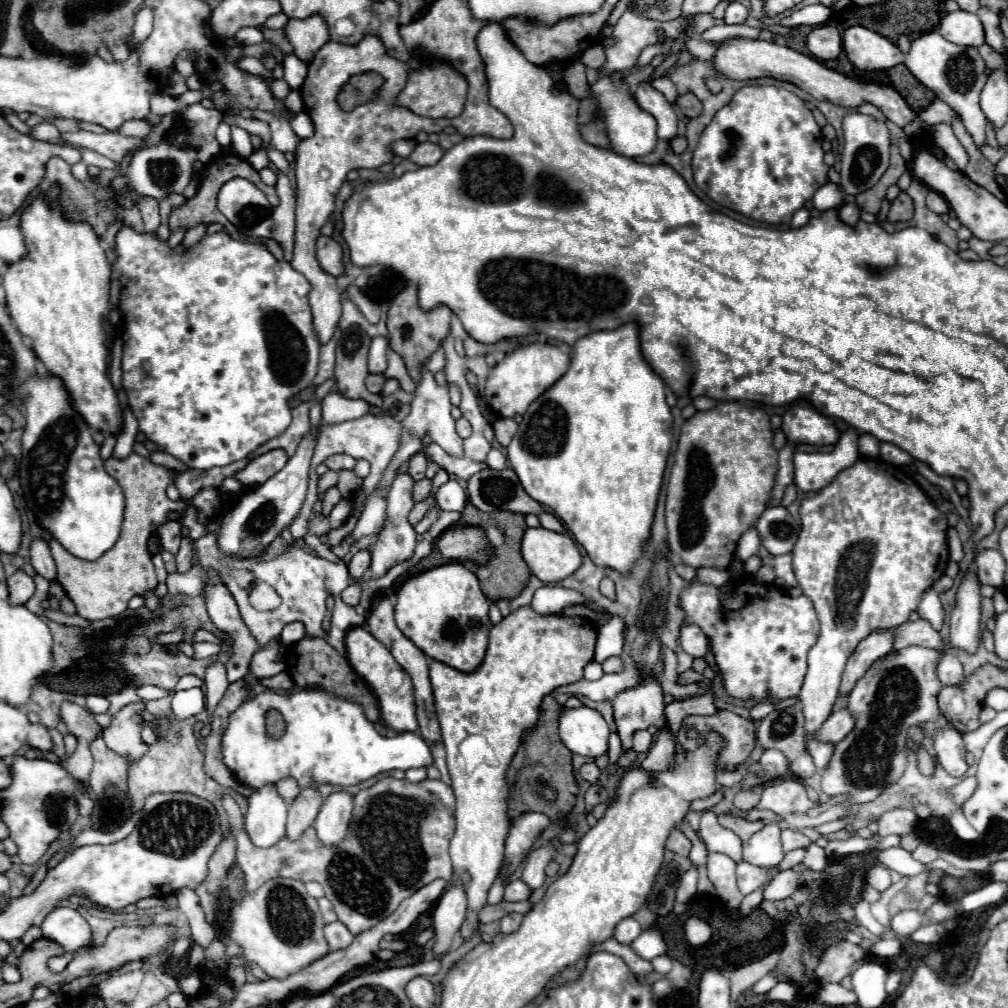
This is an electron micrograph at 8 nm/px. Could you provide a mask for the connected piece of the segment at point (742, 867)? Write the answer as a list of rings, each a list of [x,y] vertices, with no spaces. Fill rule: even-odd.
[[[748,862],[738,864],[738,888],[742,894],[750,894],[770,882],[770,872],[774,872],[776,866],[754,866]]]

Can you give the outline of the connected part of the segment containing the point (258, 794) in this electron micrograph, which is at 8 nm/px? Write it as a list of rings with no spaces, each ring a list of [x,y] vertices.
[[[266,784],[264,788],[254,790],[248,798],[250,806],[246,812],[246,828],[250,840],[256,846],[272,846],[276,840],[286,834],[286,812],[288,804],[278,794],[276,784]]]

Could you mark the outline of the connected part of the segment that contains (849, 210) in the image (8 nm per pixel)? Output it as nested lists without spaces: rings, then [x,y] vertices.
[[[844,204],[840,208],[840,220],[844,220],[846,224],[856,224],[860,220],[860,212],[862,208],[858,204]]]

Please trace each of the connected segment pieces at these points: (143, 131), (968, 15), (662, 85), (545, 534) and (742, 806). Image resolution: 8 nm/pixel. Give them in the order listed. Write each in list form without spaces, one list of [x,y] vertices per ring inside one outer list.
[[[142,118],[142,120],[126,120],[126,122],[124,122],[118,130],[114,130],[114,132],[124,134],[124,136],[146,138],[146,136],[150,134],[150,130],[152,130],[152,124],[150,124],[146,118]]]
[[[966,10],[948,12],[938,28],[936,28],[946,40],[962,46],[980,46],[984,44],[984,28],[976,14]]]
[[[656,78],[656,80],[652,80],[652,86],[654,86],[656,90],[660,90],[660,92],[666,96],[668,102],[674,104],[674,100],[676,100],[676,96],[678,96],[678,90],[676,90],[676,86],[672,84],[670,78]]]
[[[542,526],[524,532],[522,556],[530,572],[546,584],[568,578],[582,564],[582,556],[570,534],[552,532]]]
[[[738,790],[734,798],[734,806],[738,810],[752,810],[760,802],[760,794],[756,790]]]

